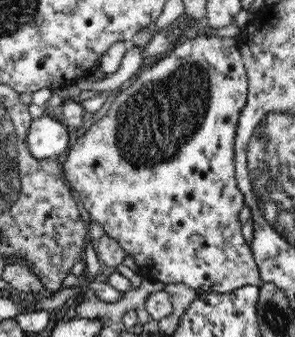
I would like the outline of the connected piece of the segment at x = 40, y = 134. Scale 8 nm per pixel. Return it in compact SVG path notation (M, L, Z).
M49 112L30 123L26 138L30 153L38 159L59 157L68 149L70 143L68 126L62 119L54 117Z

